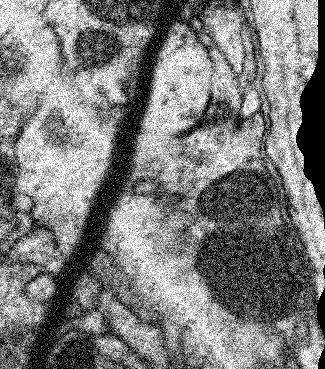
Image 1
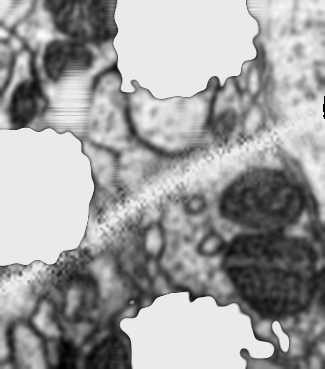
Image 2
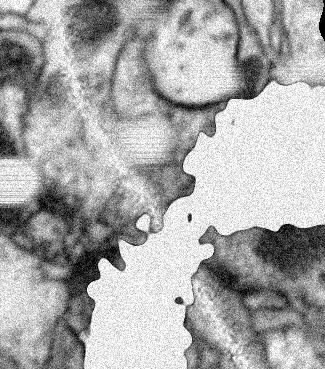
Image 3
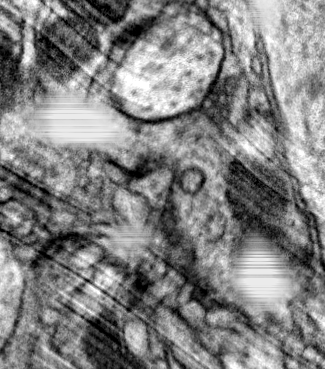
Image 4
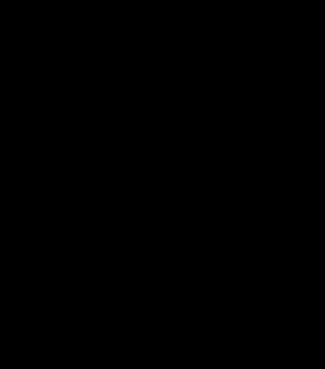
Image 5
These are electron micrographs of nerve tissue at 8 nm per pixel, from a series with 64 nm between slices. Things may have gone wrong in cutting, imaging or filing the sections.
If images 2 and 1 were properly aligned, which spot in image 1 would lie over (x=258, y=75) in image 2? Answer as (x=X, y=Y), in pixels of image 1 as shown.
(x=254, y=62)

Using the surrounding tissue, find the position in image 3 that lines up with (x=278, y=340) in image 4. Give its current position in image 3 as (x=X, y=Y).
(x=316, y=310)

